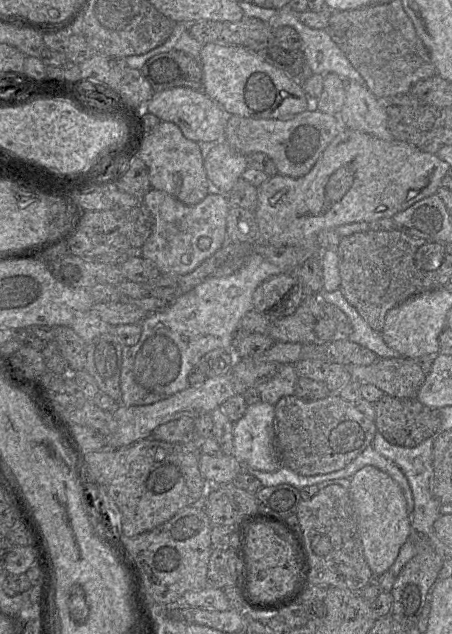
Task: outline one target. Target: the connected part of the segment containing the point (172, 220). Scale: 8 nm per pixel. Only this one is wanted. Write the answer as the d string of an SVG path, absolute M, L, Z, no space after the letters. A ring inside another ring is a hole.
M151 189L142 204L154 217L153 231L141 247L142 257L151 261L161 274L189 274L227 242L227 195L212 190L201 202L186 205L173 196Z

